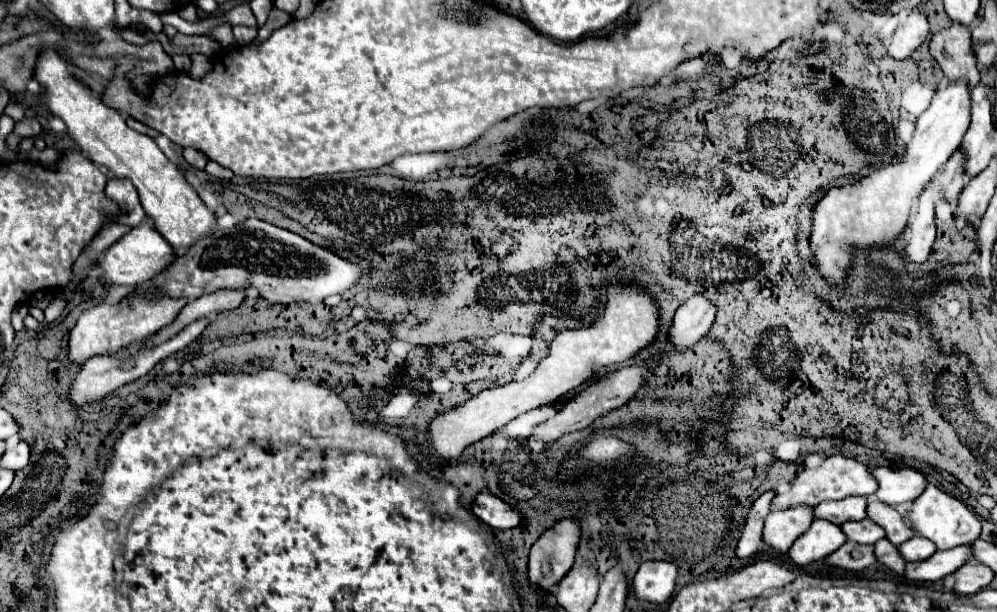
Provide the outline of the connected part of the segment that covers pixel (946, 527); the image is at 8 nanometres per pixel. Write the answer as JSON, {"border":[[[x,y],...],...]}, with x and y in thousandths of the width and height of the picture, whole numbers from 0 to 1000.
{"border":[[[932,791],[928,797],[926,810],[922,810],[922,817],[916,820],[916,830],[912,833],[910,846],[912,846],[914,863],[922,876],[928,876],[938,886],[940,899],[952,899],[962,889],[972,889],[972,886],[980,882],[984,873],[984,846],[976,833],[972,833],[964,817],[948,807],[946,801],[938,797],[936,791]]]}

